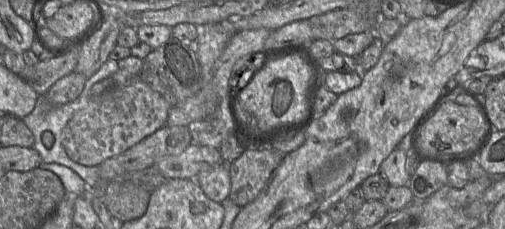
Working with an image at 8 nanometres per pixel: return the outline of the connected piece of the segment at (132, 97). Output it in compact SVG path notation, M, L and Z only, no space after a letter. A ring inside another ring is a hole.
M118 70L110 78L112 81L104 82L91 93L88 105L74 113L61 134L61 143L66 154L78 164L99 166L106 159L124 152L166 124L169 102L143 82L139 75Z

